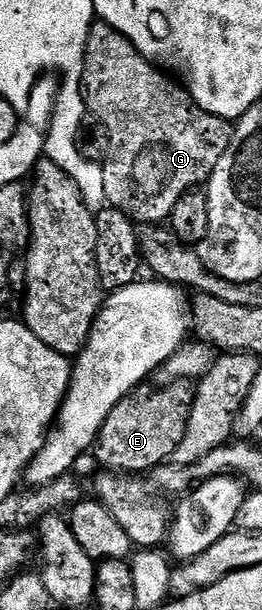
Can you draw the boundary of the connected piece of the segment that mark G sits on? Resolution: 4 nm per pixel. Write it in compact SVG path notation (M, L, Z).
M92 26L91 33L87 35L87 48L83 51L82 62L84 103L107 129L107 159L101 162L106 201L127 214L135 224L143 221L159 224L162 218L163 221L170 219L177 200L191 190L202 187L217 168L217 160L225 156L225 148L229 148L231 143L232 123L228 119L205 113L191 101L190 94L174 77L141 57L127 38L109 26Z

